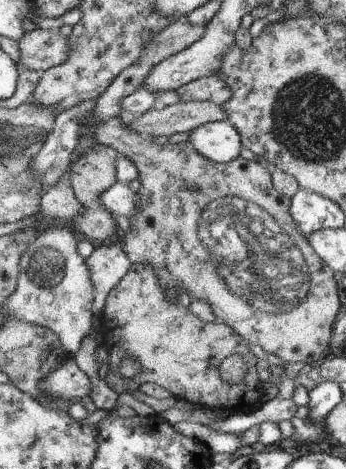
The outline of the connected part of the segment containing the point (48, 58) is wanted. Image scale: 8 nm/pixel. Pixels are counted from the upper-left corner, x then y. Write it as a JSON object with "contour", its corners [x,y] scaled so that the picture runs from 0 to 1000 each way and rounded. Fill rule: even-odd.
{"contour":[[[124,60],[66,70],[49,92],[58,119],[49,136],[107,156],[179,139],[202,109],[194,79]]]}

